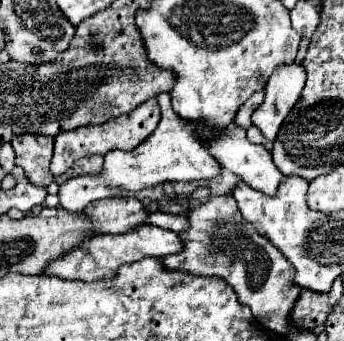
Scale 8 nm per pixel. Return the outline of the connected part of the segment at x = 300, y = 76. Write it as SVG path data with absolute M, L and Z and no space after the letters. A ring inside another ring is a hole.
M292 62L292 66L280 66L274 70L270 82L266 84L266 98L252 114L252 124L264 134L264 138L276 138L284 118L298 100L304 82L306 70L302 70L302 64Z

